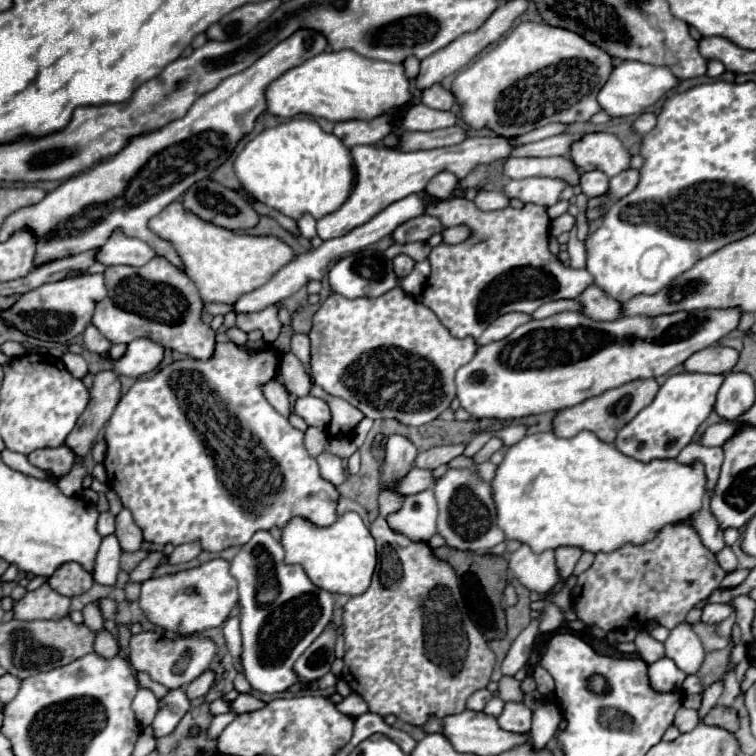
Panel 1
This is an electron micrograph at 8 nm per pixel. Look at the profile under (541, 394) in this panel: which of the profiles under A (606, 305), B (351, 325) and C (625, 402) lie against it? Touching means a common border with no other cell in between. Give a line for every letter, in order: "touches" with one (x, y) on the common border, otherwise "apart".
A: touches (598, 320)
B: touches (460, 367)
C: touches (606, 390)

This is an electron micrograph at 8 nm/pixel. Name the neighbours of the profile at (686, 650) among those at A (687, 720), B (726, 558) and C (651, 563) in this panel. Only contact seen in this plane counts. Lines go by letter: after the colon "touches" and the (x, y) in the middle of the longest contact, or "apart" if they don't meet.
A: apart
B: apart
C: touches (677, 623)

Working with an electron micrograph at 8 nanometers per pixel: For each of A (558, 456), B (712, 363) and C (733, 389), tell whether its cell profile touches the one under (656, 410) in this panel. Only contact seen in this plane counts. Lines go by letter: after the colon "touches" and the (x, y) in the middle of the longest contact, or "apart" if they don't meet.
A: touches (638, 459)
B: touches (704, 372)
C: touches (717, 392)

